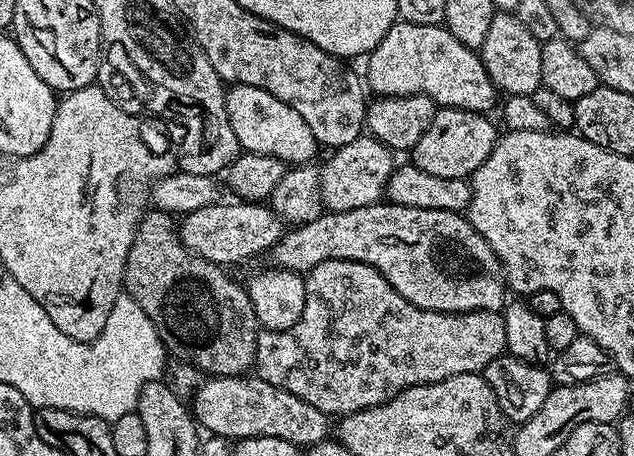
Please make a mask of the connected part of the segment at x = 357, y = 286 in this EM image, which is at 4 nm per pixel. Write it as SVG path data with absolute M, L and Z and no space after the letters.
M330 260L321 262L321 266L313 266L313 270L305 276L305 310L301 310L301 318L289 330L280 332L260 331L255 346L254 371L260 380L269 382L281 390L289 390L289 394L297 394L301 402L309 402L309 406L317 406L328 418L342 418L360 412L366 408L372 408L385 403L399 392L413 386L441 382L445 378L453 378L457 374L469 374L470 372L482 373L493 358L504 355L507 352L505 342L505 322L499 312L434 312L433 310L421 310L421 306L413 306L373 266L365 262L349 262L348 260Z

